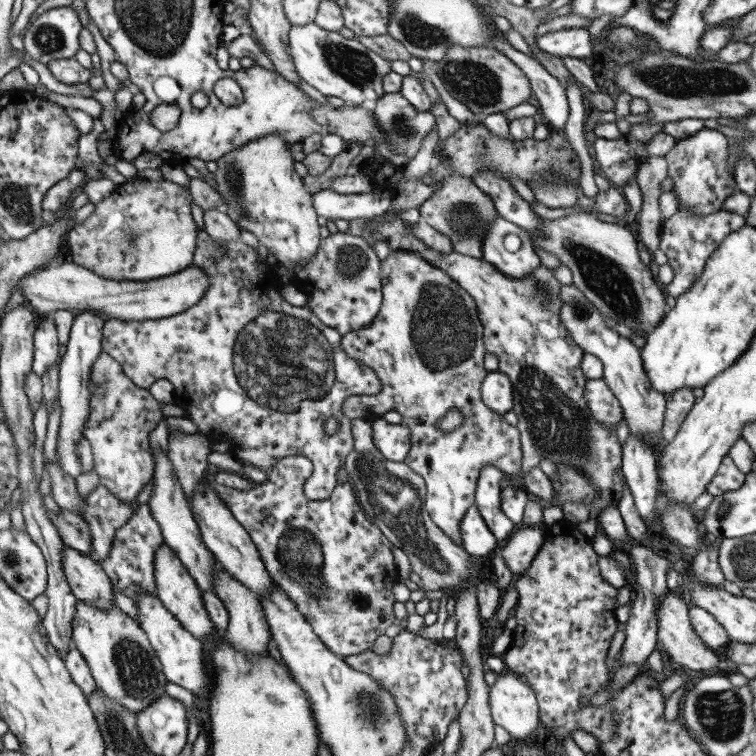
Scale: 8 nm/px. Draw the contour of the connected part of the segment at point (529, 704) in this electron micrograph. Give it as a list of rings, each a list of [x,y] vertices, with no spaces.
[[[506,671],[488,687],[488,707],[493,724],[507,730],[513,741],[531,739],[540,724],[533,689]]]

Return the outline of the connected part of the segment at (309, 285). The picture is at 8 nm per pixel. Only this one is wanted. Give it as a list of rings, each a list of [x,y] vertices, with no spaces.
[[[337,231],[319,239],[317,250],[304,267],[292,272],[289,283],[299,288],[307,301],[304,304],[325,326],[334,328],[340,335],[349,329],[364,327],[376,315],[380,307],[380,261],[368,242],[360,236]]]

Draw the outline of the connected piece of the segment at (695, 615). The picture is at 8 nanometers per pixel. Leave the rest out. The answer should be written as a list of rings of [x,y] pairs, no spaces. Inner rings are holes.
[[[691,607],[688,609],[688,619],[692,631],[705,646],[714,649],[716,646],[724,646],[729,642],[726,630],[706,610]]]

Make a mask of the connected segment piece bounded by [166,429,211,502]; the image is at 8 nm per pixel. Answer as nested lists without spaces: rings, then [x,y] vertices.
[[[176,429],[169,430],[168,435],[166,456],[188,502],[197,481],[208,466],[206,459],[211,447],[209,442],[197,433],[185,434]]]

